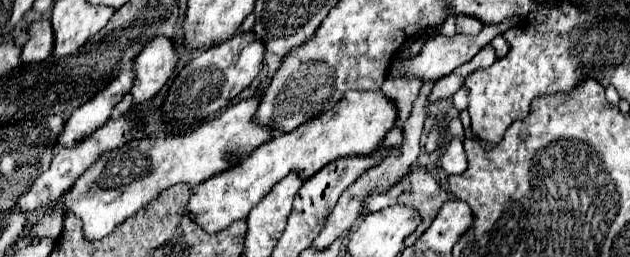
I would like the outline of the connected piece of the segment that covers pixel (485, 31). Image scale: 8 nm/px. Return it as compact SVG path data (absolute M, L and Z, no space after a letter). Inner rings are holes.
M511 16L511 18L505 18L505 22L499 22L499 24L485 24L485 26L481 28L481 32L475 34L475 36L455 34L455 36L447 38L447 36L441 36L441 34L439 34L439 36L435 36L433 40L429 40L429 42L425 44L425 48L423 48L423 52L421 52L419 56L415 56L415 58L411 58L411 60L405 60L405 62L397 68L397 72L399 72L399 74L409 74L409 76L415 74L415 76L421 78L423 82L439 80L439 78L443 78L445 74L451 74L457 66L469 62L483 46L491 44L491 40L493 40L495 36L499 36L499 34L511 30L511 28L517 28L517 26L521 26L523 22L525 22L523 16Z

